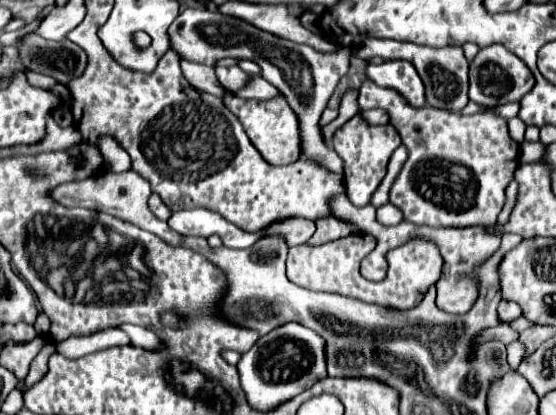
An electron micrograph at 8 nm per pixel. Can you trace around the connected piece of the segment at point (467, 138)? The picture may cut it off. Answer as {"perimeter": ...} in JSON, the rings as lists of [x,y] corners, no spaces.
{"perimeter":[[[372,81],[362,83],[358,105],[360,109],[380,107],[388,111],[394,127],[402,137],[402,143],[408,147],[408,161],[404,163],[390,189],[390,203],[404,213],[406,221],[428,227],[486,227],[496,223],[498,213],[502,211],[506,201],[506,187],[514,179],[520,155],[520,145],[510,137],[508,121],[504,117],[496,115],[492,107],[482,107],[480,113],[466,117],[430,105],[426,105],[424,109],[412,109],[408,101],[400,97],[400,93],[396,93],[394,89],[378,87]]]}

